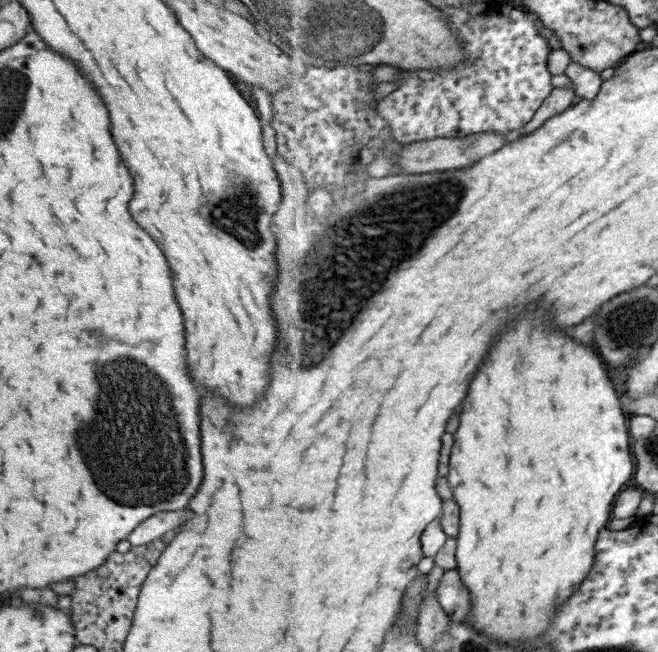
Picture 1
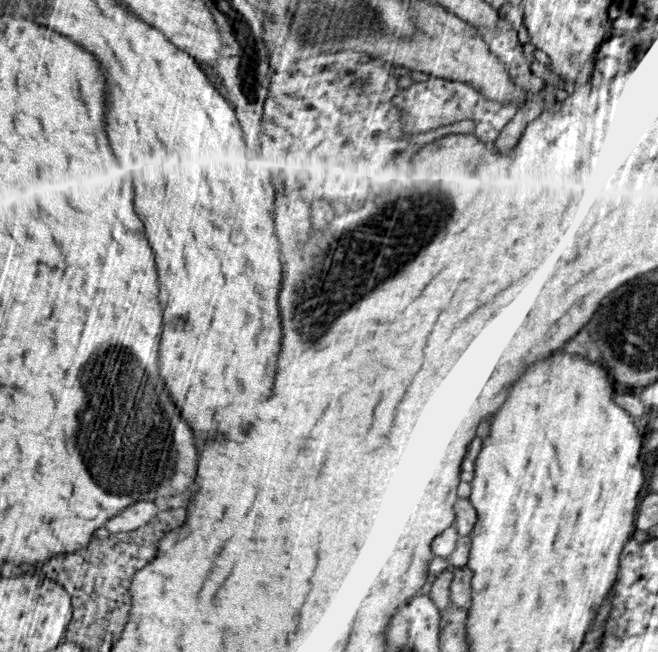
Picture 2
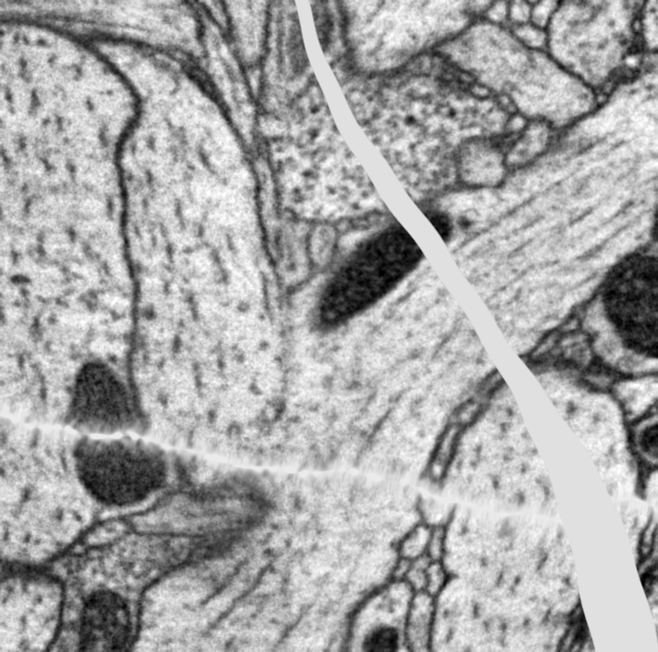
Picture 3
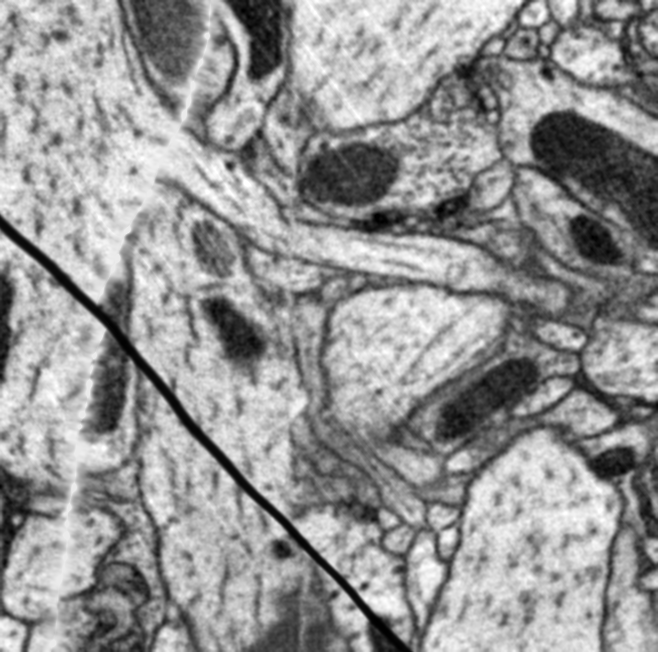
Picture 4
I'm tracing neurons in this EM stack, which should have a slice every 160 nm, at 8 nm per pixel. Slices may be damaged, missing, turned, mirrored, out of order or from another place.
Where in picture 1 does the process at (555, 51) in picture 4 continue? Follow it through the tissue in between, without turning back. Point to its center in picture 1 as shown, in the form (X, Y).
(596, 34)

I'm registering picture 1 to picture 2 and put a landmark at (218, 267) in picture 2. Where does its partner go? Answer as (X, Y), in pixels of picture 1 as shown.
(222, 273)

